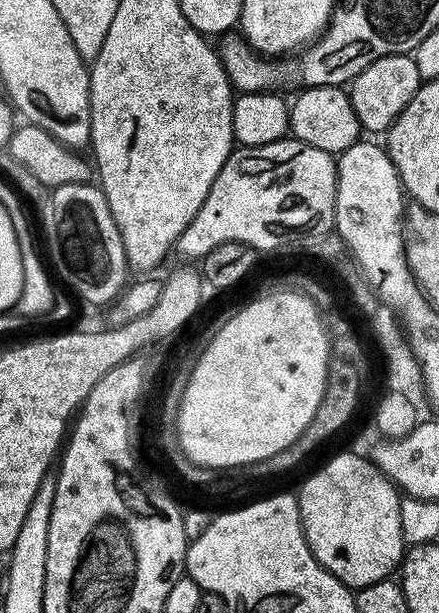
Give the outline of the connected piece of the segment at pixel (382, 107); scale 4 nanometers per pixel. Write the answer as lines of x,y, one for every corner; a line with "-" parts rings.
412,54
388,55
379,57
379,61
371,61
371,65
363,69
363,73
356,75
347,84
351,109
355,109
355,117
359,117
362,132
388,132
389,126
397,120
399,113
407,109
407,101
415,97
422,82
419,65

